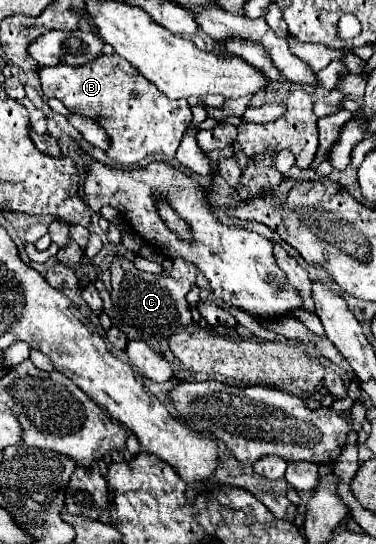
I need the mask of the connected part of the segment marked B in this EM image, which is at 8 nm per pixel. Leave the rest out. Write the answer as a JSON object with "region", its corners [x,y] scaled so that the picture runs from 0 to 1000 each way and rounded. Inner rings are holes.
{"region":[[[266,103],[261,110],[213,125],[160,118],[106,129],[112,169],[128,180],[154,180],[202,210],[255,221],[293,254],[282,276],[287,290],[319,301],[362,301],[399,283],[436,283],[457,290],[479,268],[495,232],[511,224],[511,199],[495,184],[447,184],[388,147],[367,140],[319,103]]]}

